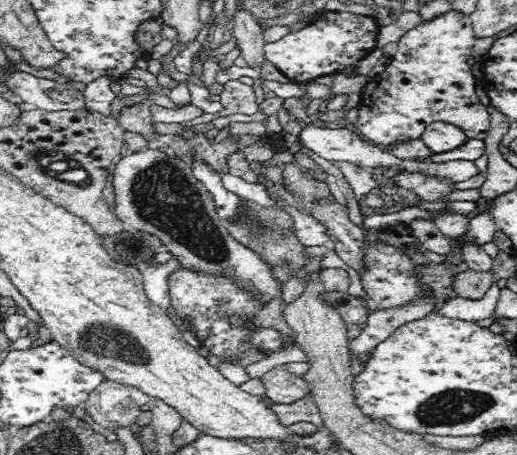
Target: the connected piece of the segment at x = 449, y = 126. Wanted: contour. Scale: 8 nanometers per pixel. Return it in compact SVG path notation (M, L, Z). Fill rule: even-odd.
M450 122L430 123L421 134L424 144L434 153L445 153L461 147L467 140L466 133Z

